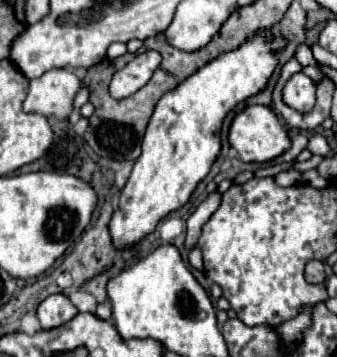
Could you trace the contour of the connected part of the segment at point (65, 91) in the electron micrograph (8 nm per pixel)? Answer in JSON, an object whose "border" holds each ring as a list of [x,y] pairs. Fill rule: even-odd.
{"border":[[[50,69],[42,77],[30,81],[24,99],[24,111],[40,113],[48,119],[66,119],[72,111],[72,101],[80,89],[80,77],[70,69]]]}

